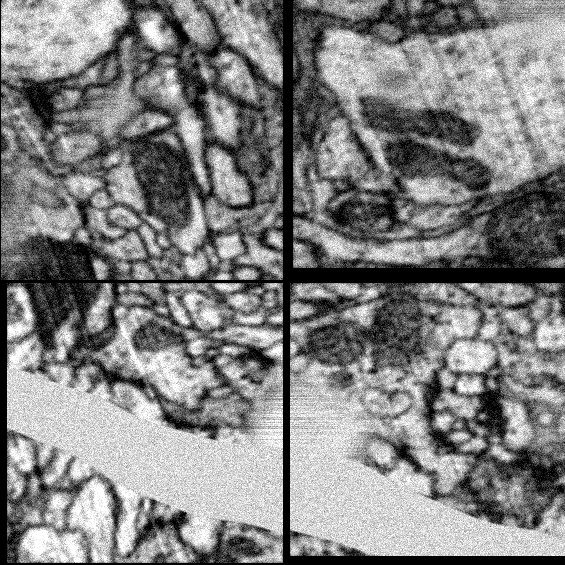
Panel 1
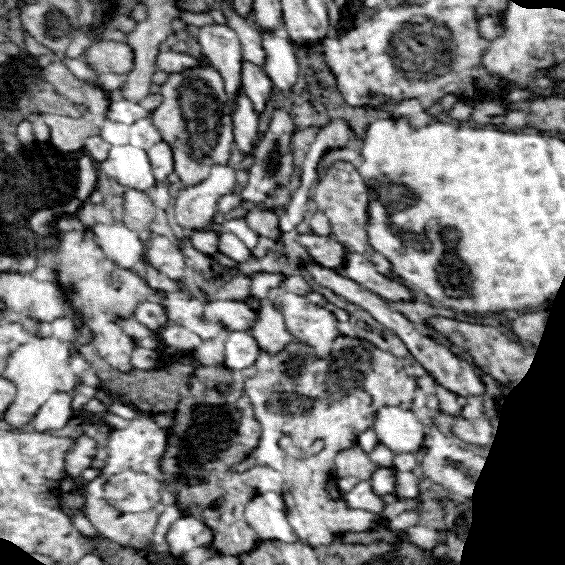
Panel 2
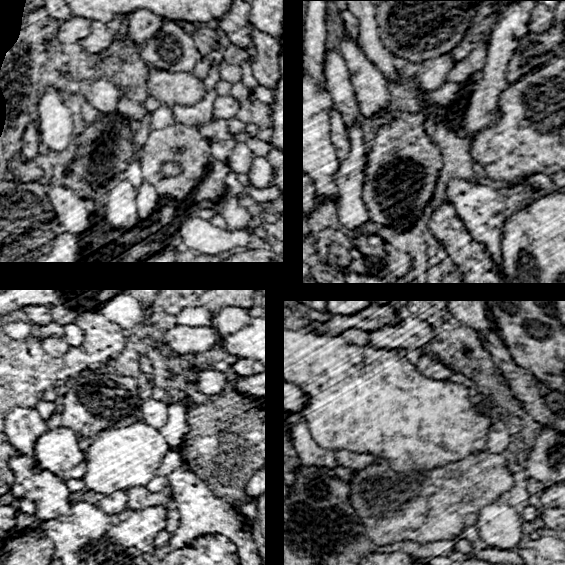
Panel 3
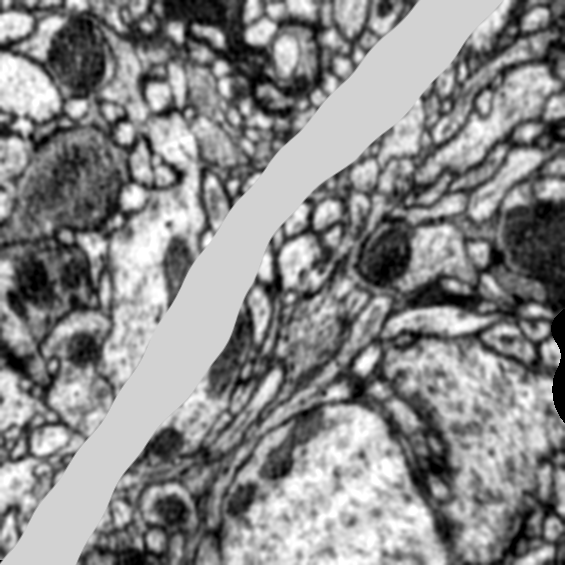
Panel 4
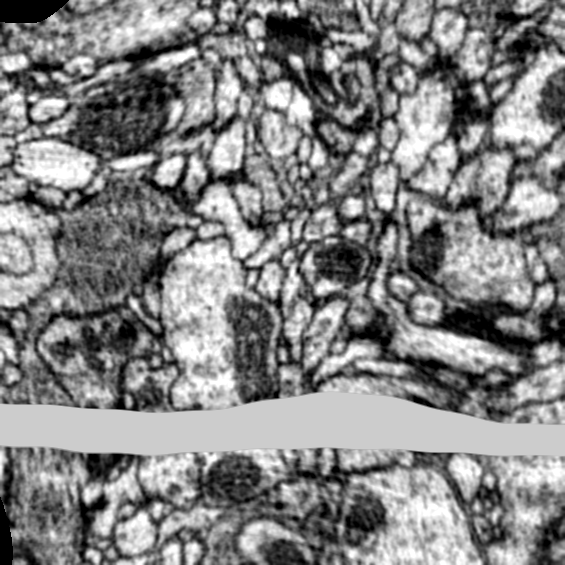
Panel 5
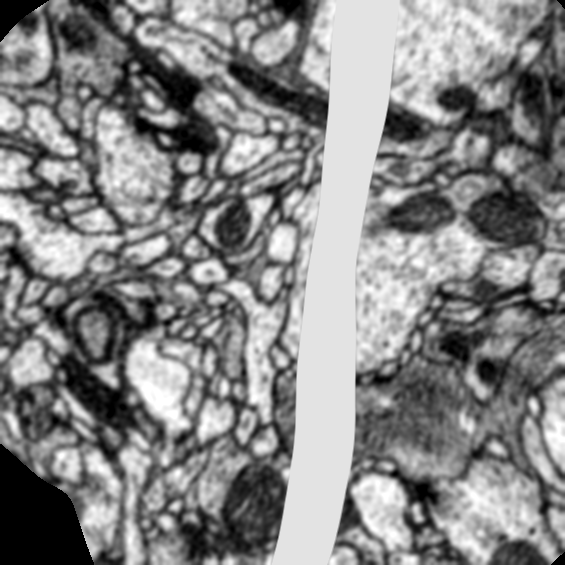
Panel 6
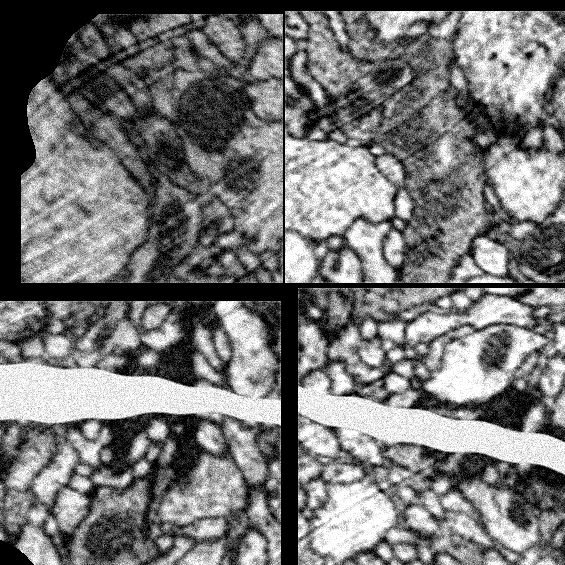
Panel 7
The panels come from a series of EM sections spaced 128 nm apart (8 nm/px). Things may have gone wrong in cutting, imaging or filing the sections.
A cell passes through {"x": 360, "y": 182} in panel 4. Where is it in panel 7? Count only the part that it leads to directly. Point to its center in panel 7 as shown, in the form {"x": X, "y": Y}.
{"x": 317, "y": 438}

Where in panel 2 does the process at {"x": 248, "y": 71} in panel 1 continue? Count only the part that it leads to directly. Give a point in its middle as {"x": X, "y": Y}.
{"x": 280, "y": 61}

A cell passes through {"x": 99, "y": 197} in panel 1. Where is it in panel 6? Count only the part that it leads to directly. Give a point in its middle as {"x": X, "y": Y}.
{"x": 103, "y": 263}

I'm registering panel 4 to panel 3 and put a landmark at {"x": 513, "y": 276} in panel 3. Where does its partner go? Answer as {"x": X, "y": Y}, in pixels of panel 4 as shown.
{"x": 302, "y": 405}

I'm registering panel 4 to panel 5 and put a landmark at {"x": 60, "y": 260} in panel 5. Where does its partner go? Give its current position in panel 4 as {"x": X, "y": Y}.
{"x": 13, "y": 202}

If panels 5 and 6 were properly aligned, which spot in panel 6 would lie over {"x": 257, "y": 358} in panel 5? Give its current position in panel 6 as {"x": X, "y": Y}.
{"x": 388, "y": 216}

